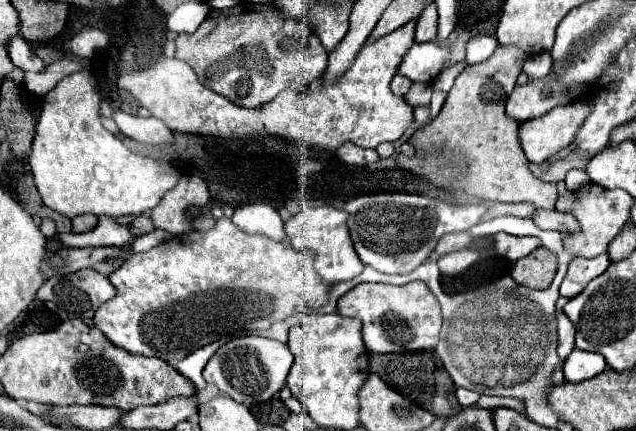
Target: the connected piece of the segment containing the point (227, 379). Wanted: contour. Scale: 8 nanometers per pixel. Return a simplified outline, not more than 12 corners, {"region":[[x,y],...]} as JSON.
{"region":[[236,337],[204,367],[220,393],[250,407],[286,385],[288,345]]}

